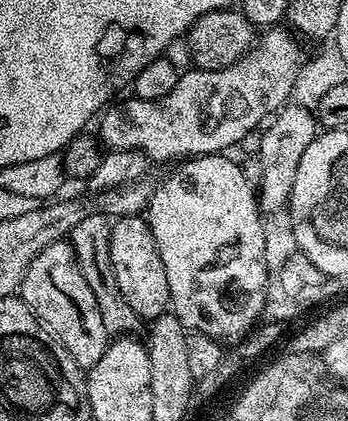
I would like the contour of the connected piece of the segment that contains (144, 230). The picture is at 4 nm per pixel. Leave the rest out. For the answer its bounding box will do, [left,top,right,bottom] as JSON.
[111,217,171,320]

